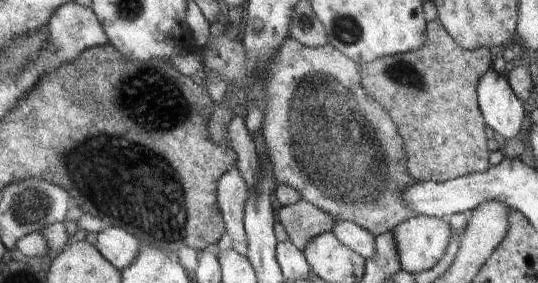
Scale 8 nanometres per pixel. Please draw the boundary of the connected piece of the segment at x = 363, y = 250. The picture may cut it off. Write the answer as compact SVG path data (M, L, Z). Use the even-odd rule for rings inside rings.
M347 220L335 221L332 231L341 242L349 249L361 254L361 257L369 259L376 252L376 238L374 235L355 222Z

